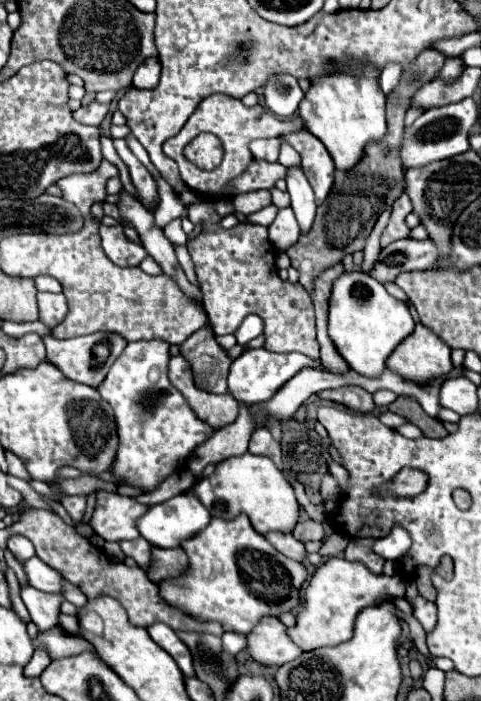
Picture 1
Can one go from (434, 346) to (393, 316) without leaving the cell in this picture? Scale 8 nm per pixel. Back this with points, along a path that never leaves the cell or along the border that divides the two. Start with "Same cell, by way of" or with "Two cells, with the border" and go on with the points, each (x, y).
Two cells, with the border (394, 351), (395, 348), (399, 347), (399, 344), (403, 343), (403, 340), (407, 339), (407, 336), (410, 336), (415, 331), (416, 324)

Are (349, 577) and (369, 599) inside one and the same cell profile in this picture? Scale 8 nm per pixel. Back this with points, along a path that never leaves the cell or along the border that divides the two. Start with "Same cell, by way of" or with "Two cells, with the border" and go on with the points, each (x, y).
Same cell, by way of (359, 590), (368, 594)

